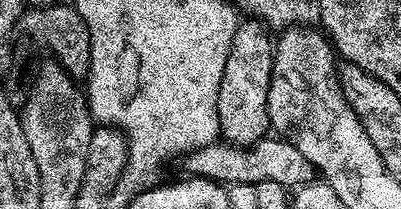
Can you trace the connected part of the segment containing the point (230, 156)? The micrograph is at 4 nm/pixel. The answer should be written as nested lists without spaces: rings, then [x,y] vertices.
[[[274,136],[260,139],[248,147],[240,147],[229,142],[215,142],[192,151],[185,157],[184,162],[189,175],[227,185],[234,183],[256,185],[262,180],[273,180],[289,188],[298,188],[311,181],[316,174],[315,167],[311,166],[298,148]]]

